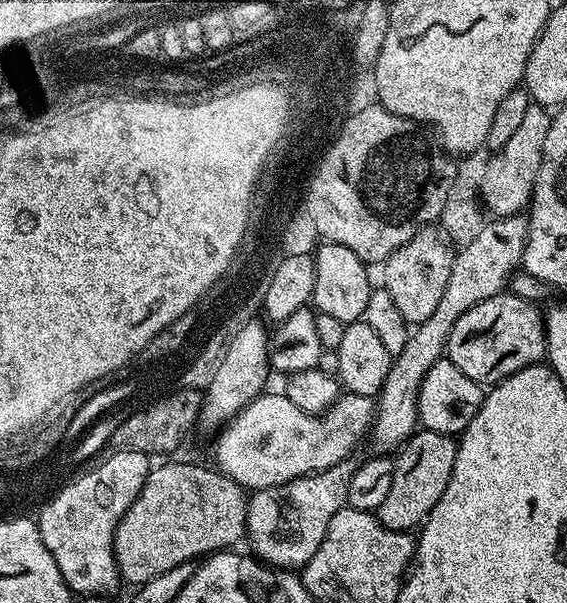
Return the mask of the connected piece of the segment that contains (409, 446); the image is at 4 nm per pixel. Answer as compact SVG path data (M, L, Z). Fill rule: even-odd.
M425 429L415 430L402 444L394 459L392 490L388 493L384 505L377 509L379 521L393 531L410 533L421 528L426 518L436 509L436 501L444 497L444 489L448 489L448 480L452 477L452 465L456 465L457 452L455 436Z

